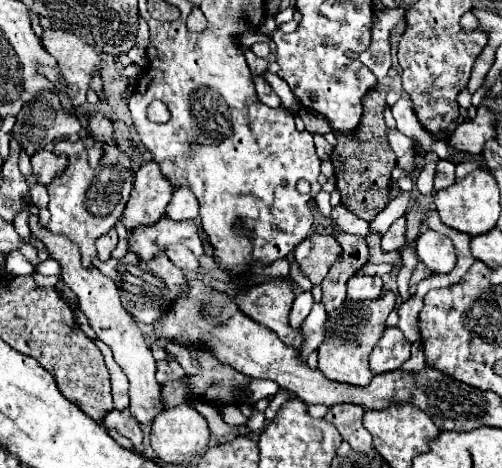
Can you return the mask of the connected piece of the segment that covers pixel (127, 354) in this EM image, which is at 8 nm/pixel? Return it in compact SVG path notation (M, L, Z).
M30 214L28 222L30 222L32 234L38 240L42 240L46 244L50 256L60 262L62 280L78 296L78 308L88 318L88 322L90 322L92 330L96 332L98 340L102 340L104 344L110 346L110 350L114 352L114 360L118 362L122 372L128 376L128 380L130 380L130 412L132 412L132 416L140 424L150 426L156 420L156 416L162 412L160 384L156 382L156 360L152 358L152 350L148 348L138 324L134 322L134 318L120 304L120 296L118 296L116 284L110 278L106 278L104 274L100 274L96 268L82 268L80 252L76 252L76 246L68 244L68 240L64 240L64 236L52 236L48 232L48 228L42 228L38 224L38 216Z

